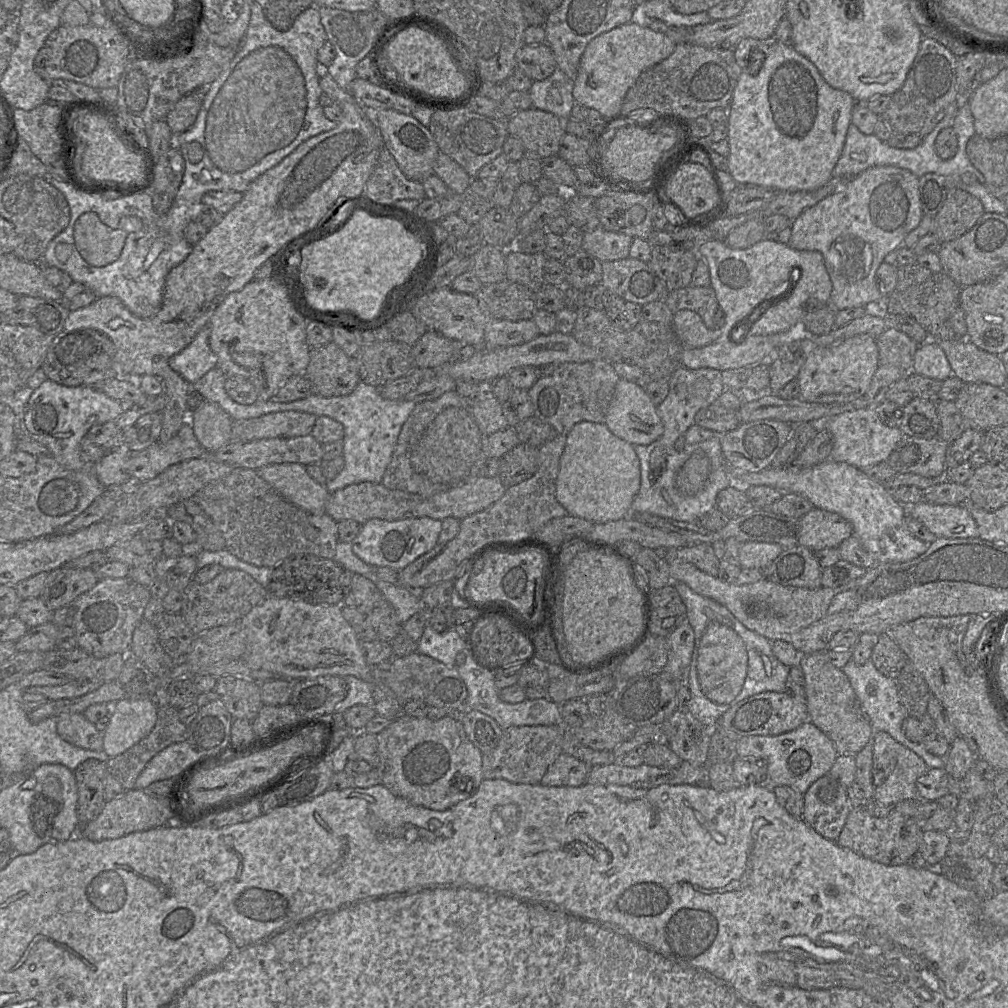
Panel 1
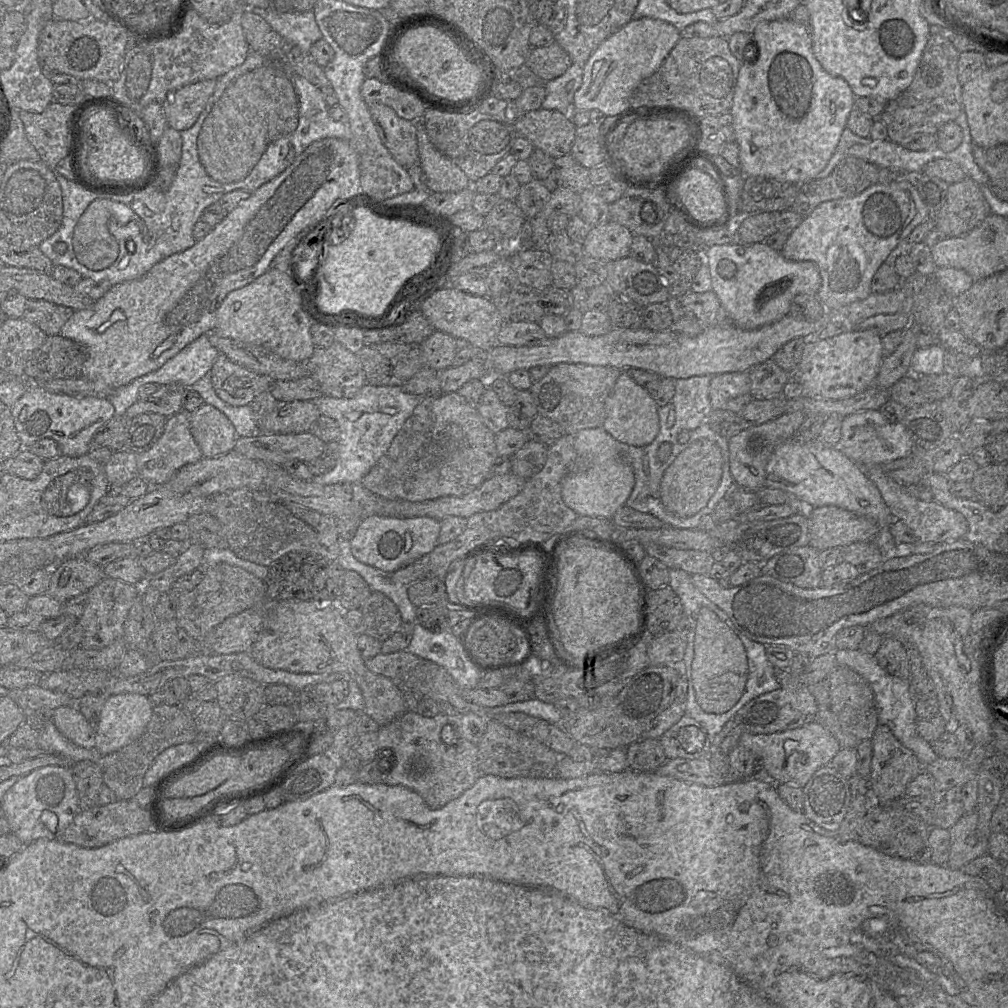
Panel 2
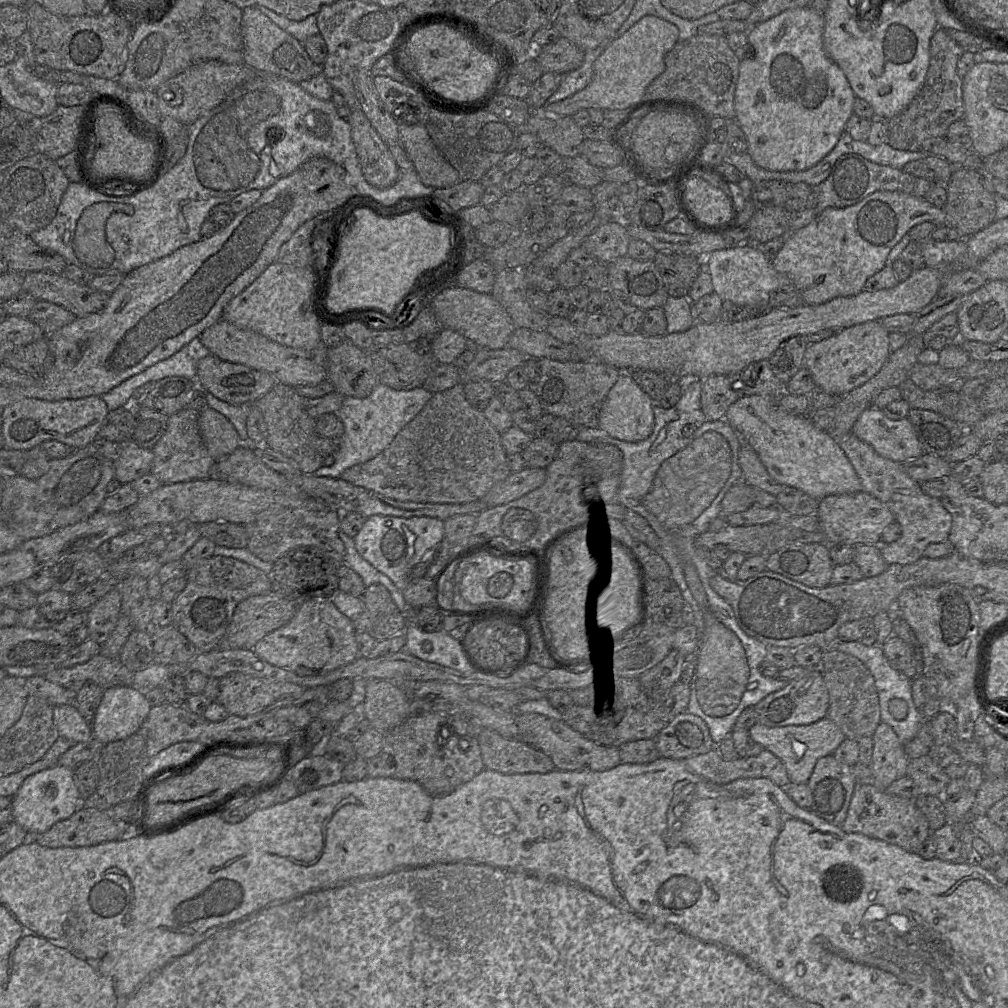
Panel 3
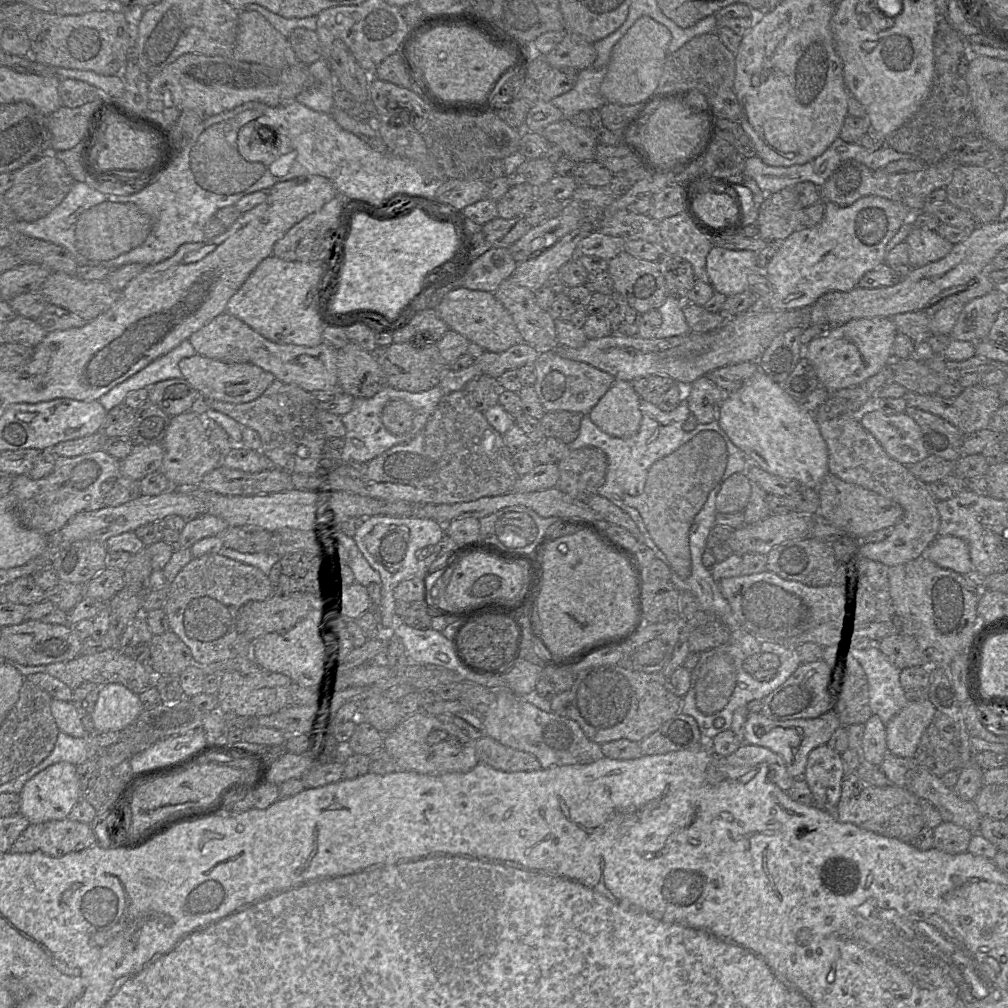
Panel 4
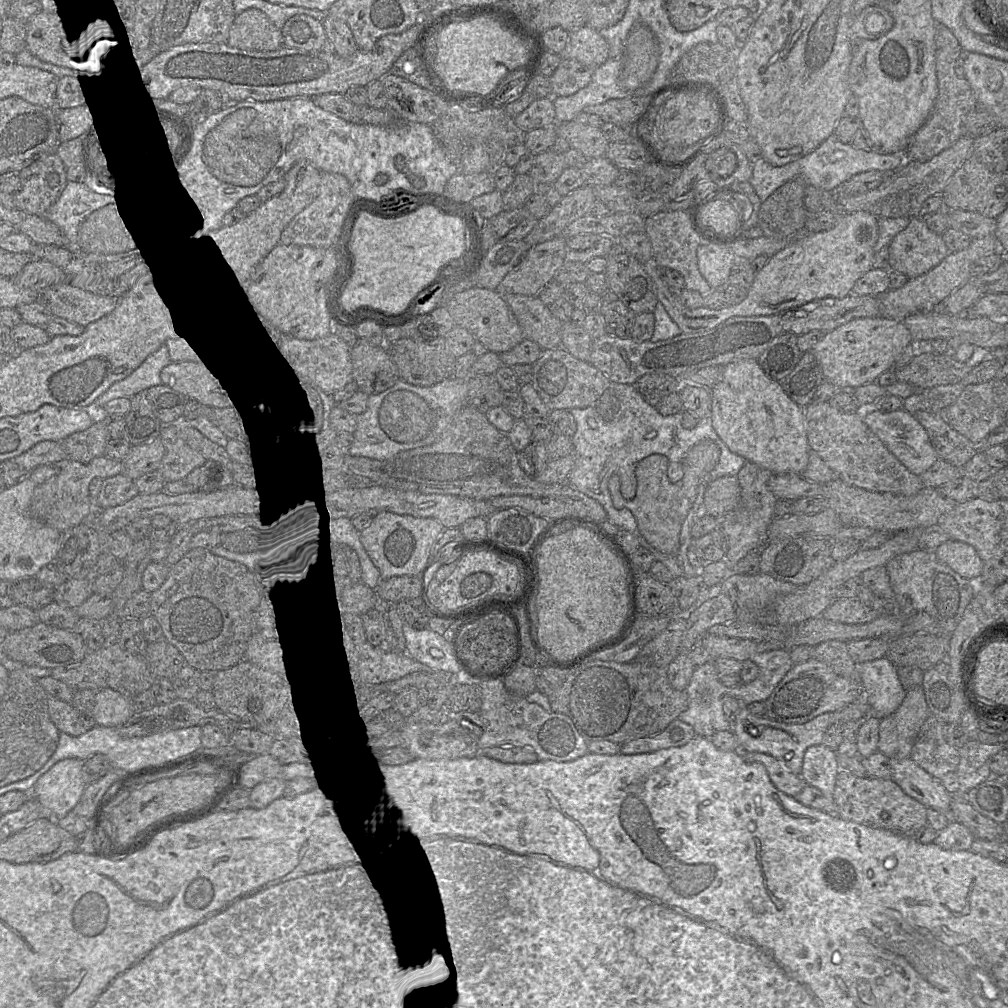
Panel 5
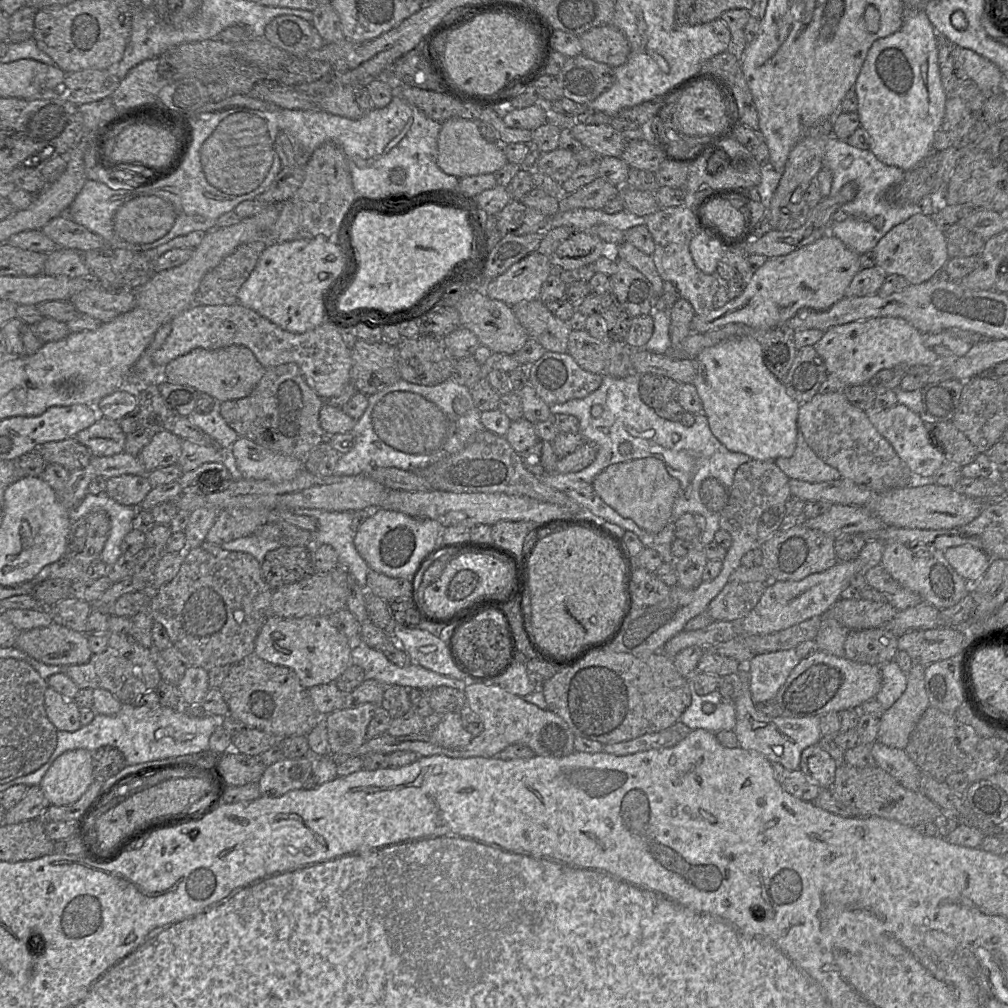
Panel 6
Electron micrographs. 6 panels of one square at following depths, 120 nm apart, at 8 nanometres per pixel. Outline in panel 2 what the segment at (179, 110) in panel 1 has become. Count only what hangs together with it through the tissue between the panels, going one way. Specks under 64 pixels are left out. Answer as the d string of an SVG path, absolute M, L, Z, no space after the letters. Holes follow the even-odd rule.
M216 80L200 81L169 92L162 103L168 126L178 131L193 126L213 95Z

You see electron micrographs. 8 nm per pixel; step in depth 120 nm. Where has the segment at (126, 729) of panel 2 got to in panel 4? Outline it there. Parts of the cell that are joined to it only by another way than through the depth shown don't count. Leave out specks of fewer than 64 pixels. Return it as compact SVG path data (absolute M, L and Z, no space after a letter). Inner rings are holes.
M122 684L100 686L91 713L96 732L121 731L134 723L143 711L139 695Z

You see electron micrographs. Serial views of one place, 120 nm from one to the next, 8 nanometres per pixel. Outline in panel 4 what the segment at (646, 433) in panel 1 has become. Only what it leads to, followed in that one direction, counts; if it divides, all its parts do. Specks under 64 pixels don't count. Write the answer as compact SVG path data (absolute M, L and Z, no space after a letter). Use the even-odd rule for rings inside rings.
M615 380L589 416L597 427L611 436L632 437L641 426L640 397L631 382Z

